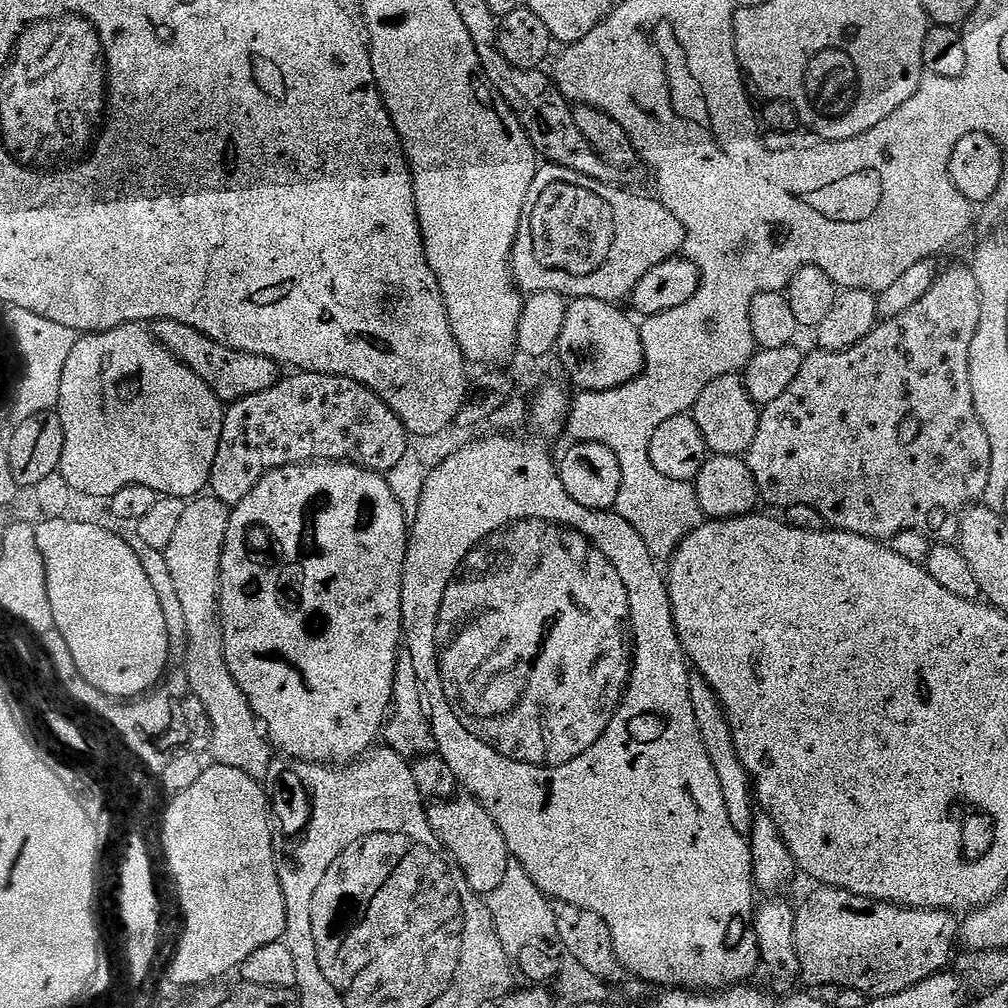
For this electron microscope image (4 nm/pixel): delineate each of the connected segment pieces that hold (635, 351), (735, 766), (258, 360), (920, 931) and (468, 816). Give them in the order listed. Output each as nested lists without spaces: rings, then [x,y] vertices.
[[[582,298],[581,300],[573,299],[566,310],[566,326],[562,326],[562,334],[558,338],[554,349],[555,355],[560,355],[560,364],[564,367],[564,372],[577,384],[577,389],[586,392],[605,392],[611,388],[617,388],[623,384],[628,384],[635,376],[641,375],[644,370],[644,351],[642,350],[642,338],[640,337],[640,329],[637,321],[632,321],[626,313],[623,312],[623,307],[617,306],[615,303],[606,300],[595,300],[594,298]]]
[[[689,675],[688,681],[690,706],[694,706],[694,718],[698,722],[698,730],[706,746],[706,754],[710,754],[710,762],[714,762],[714,774],[718,774],[718,783],[722,785],[722,798],[726,798],[726,814],[730,814],[730,822],[734,825],[734,830],[738,830],[738,834],[746,838],[751,837],[754,818],[758,811],[754,803],[754,785],[748,771],[742,766],[742,758],[738,758],[730,722],[726,718],[723,706],[720,705],[718,694],[704,681],[703,676]]]
[[[158,320],[151,325],[150,331],[177,360],[181,360],[190,370],[194,370],[194,374],[198,374],[198,378],[202,378],[202,382],[210,386],[212,393],[221,402],[241,400],[250,394],[268,390],[282,379],[281,365],[270,358],[258,354],[246,354],[230,346],[222,346],[214,342],[214,338],[206,338],[206,334],[182,322]]]
[[[820,886],[804,900],[804,905],[796,908],[796,949],[798,950],[798,962],[800,963],[800,975],[805,985],[815,986],[818,984],[836,984],[840,989],[853,988],[868,997],[885,996],[886,994],[898,994],[898,990],[910,990],[910,986],[918,986],[926,978],[930,978],[936,972],[945,971],[953,959],[958,948],[958,937],[962,932],[962,924],[959,919],[955,920],[951,911],[943,908],[901,908],[898,904],[877,902],[869,896],[859,896],[850,890],[841,888],[829,888]]]
[[[460,794],[451,799],[437,799],[429,803],[427,809],[430,830],[434,830],[444,849],[452,855],[476,895],[486,898],[498,890],[502,878],[506,878],[510,853],[502,830],[498,830],[494,818],[480,805],[479,800],[468,794]]]

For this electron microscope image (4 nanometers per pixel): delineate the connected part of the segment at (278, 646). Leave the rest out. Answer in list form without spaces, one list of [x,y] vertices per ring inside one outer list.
[[[305,462],[275,468],[260,479],[242,502],[235,504],[231,513],[220,563],[220,623],[224,625],[226,666],[234,682],[238,682],[277,753],[285,752],[296,762],[333,766],[363,757],[377,743],[392,706],[396,657],[402,651],[402,574],[408,557],[409,517],[404,515],[381,473],[347,462]]]

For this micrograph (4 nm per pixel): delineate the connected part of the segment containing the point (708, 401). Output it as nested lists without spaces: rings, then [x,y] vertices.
[[[736,374],[710,382],[710,386],[702,390],[698,402],[690,413],[692,419],[696,421],[698,430],[702,430],[702,438],[706,438],[709,453],[739,457],[747,454],[754,442],[754,434],[758,434],[760,414],[761,409],[747,393],[743,379]]]

